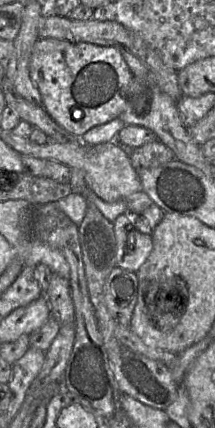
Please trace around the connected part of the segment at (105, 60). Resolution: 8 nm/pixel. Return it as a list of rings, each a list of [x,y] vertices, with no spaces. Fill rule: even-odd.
[[[39,38],[34,44],[29,71],[44,109],[56,123],[78,137],[121,116],[133,78],[118,49],[53,38]]]

